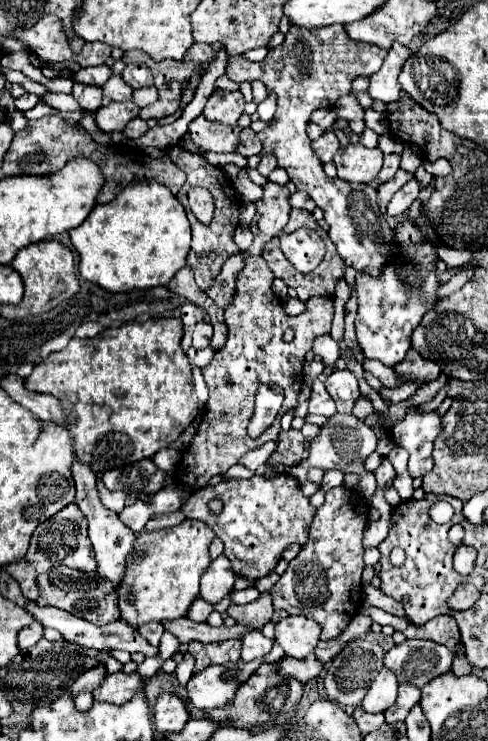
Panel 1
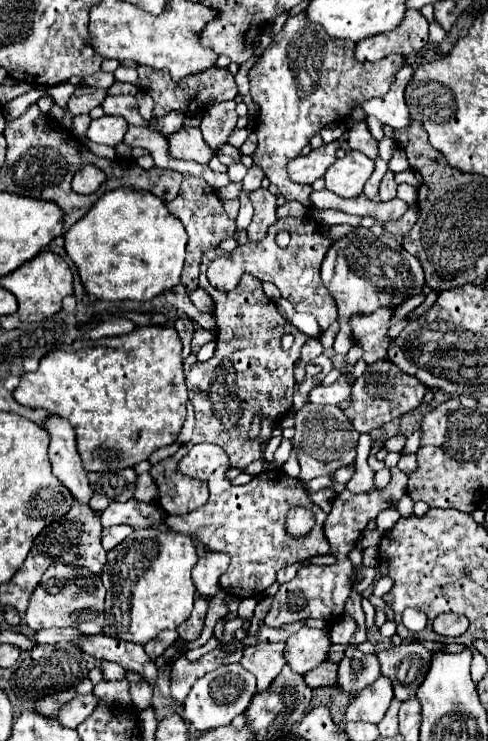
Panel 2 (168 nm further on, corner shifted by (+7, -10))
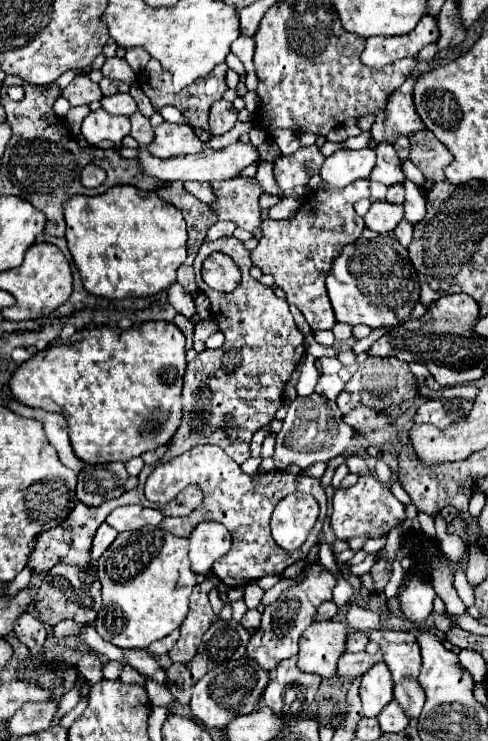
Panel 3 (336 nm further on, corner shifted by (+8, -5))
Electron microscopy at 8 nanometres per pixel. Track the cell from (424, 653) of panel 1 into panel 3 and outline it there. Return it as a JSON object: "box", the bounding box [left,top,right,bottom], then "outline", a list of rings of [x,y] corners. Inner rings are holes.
{"box":[370,629,420,681],"outline":[[[374,629],[370,633],[370,641],[380,643],[380,651],[384,653],[384,661],[392,671],[394,681],[400,681],[402,677],[410,677],[410,679],[418,677],[420,647],[416,643],[414,633]]]}

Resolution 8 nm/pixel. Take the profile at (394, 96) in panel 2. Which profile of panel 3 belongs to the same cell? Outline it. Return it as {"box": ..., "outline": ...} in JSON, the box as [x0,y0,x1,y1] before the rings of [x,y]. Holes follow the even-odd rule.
{"box":[372,77,426,145],"outline":[[[408,77],[402,87],[390,95],[386,109],[376,115],[376,121],[372,125],[372,139],[376,143],[394,145],[400,135],[410,137],[412,133],[426,129],[414,107],[414,83],[416,79]]]}

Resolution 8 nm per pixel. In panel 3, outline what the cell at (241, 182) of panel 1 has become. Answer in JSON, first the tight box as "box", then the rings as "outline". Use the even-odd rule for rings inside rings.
{"box":[130,111,152,147],"outline":[[[136,111],[134,115],[130,115],[130,121],[132,121],[132,129],[130,129],[130,135],[142,145],[146,147],[150,141],[152,141],[152,125],[150,125],[150,119],[144,117],[140,111]]]}

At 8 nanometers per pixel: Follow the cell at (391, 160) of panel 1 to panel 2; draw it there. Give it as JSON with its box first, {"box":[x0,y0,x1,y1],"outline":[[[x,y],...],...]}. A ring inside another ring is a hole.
{"box":[379,170,397,200],"outline":[[[387,170],[385,176],[383,176],[383,180],[381,180],[381,186],[379,186],[379,200],[391,200],[391,198],[395,198],[395,188],[397,188],[397,184],[395,184],[393,172]]]}

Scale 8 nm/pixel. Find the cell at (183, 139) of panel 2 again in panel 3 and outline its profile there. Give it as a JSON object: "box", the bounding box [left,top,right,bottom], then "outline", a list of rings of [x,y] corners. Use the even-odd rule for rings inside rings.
{"box":[146,123,204,159],"outline":[[[162,123],[154,129],[154,141],[146,145],[148,153],[160,159],[168,159],[174,155],[190,155],[200,153],[204,149],[202,141],[196,137],[196,133],[190,129],[190,125],[172,125]]]}

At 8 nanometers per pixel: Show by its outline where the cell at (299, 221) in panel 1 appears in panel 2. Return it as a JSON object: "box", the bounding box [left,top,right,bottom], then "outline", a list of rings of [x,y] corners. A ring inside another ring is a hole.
{"box":[207,218,337,330],"outline":[[[281,218],[271,226],[265,240],[247,242],[239,246],[229,258],[215,260],[209,266],[207,278],[213,286],[217,286],[217,290],[223,290],[223,292],[229,292],[237,284],[243,272],[253,274],[261,282],[273,282],[279,288],[281,296],[287,298],[297,312],[311,312],[317,318],[321,330],[327,330],[327,326],[337,320],[335,300],[331,298],[331,294],[327,294],[327,288],[323,286],[319,276],[319,268],[329,246],[331,246],[331,240],[325,240],[321,236],[319,224],[313,218]],[[279,230],[287,230],[291,234],[291,242],[287,248],[279,248],[275,242],[275,236]]]}

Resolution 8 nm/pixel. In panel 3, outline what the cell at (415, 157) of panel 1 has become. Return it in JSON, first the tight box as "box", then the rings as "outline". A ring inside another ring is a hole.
{"box":[404,181,426,225],"outline":[[[406,181],[406,201],[404,201],[404,219],[412,225],[416,225],[418,221],[422,221],[422,217],[426,215],[426,197],[422,193],[422,189],[412,183]]]}

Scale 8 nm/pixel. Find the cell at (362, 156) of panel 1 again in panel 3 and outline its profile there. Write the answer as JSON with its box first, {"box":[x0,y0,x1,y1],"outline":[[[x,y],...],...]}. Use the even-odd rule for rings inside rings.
{"box":[320,149,376,187],"outline":[[[338,149],[324,159],[320,177],[334,187],[346,187],[358,179],[370,177],[376,165],[372,149]]]}

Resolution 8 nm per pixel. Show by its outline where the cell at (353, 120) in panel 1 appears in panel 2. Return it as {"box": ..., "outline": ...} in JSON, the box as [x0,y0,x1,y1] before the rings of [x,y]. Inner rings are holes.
{"box":[347,122,377,158],"outline":[[[359,122],[359,124],[355,124],[349,130],[347,144],[349,144],[351,150],[359,150],[359,152],[367,154],[369,158],[375,158],[377,156],[377,142],[371,136],[371,132],[369,132],[369,128],[367,128],[365,122]]]}

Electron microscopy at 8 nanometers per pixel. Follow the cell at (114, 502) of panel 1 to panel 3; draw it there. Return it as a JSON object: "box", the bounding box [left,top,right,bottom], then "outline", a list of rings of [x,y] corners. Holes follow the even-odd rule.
{"box":[106,505,162,533],"outline":[[[128,505],[128,507],[118,507],[114,509],[108,517],[106,523],[114,527],[118,533],[140,529],[144,525],[158,525],[162,521],[162,513],[158,509],[148,509],[142,505]]]}

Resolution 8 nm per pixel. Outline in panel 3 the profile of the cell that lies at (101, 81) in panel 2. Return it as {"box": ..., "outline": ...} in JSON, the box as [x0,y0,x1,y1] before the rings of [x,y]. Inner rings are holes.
{"box":[102,57,136,85],"outline":[[[110,57],[110,59],[106,59],[106,63],[104,63],[104,67],[102,67],[102,73],[104,73],[104,77],[108,77],[108,79],[118,79],[118,81],[126,81],[128,85],[136,79],[136,73],[130,69],[130,65],[124,61],[124,59],[120,59],[120,57]]]}

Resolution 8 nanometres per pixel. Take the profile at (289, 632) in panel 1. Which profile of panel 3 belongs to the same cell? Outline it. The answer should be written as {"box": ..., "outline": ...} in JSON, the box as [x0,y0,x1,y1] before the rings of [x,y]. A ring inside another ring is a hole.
{"box":[298,619,348,679],"outline":[[[336,619],[312,623],[300,639],[298,667],[324,679],[338,675],[338,659],[346,651],[348,625]]]}

